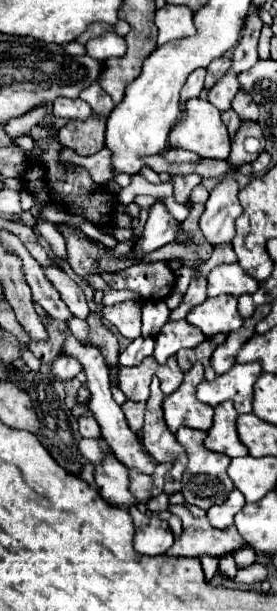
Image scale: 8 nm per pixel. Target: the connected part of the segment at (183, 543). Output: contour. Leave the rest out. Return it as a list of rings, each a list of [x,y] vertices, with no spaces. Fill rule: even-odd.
[[[170,506],[168,510],[182,520],[182,536],[166,552],[170,556],[224,556],[244,546],[234,526],[216,530],[206,524],[206,518],[194,518],[186,506]]]

